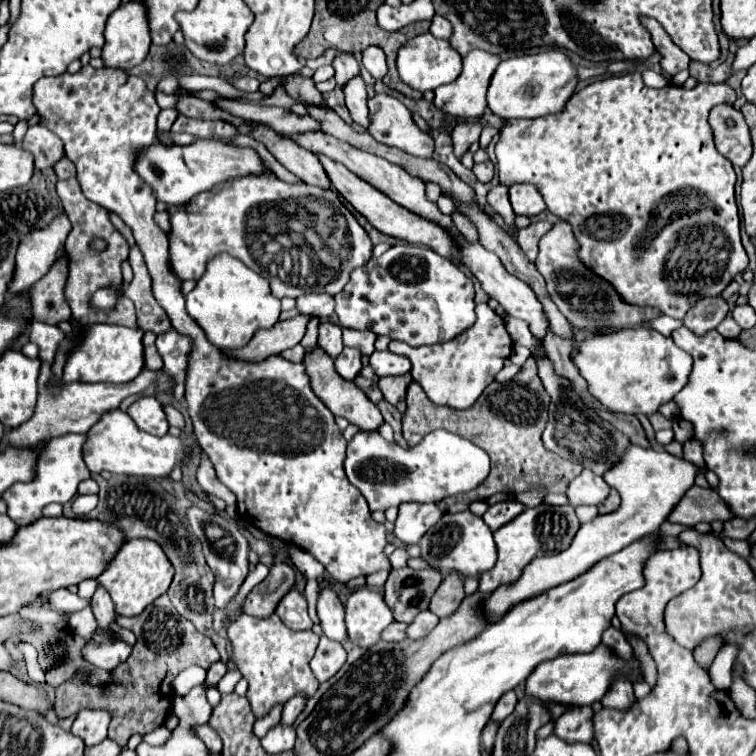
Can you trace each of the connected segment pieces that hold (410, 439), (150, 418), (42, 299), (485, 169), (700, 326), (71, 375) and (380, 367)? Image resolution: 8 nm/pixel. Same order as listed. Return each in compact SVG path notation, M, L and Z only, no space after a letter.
M527 359L519 375L507 383L493 381L483 395L465 411L441 407L427 399L427 395L421 391L419 383L411 381L407 387L407 411L403 413L403 437L409 447L415 447L423 441L423 437L433 429L447 429L451 433L457 433L491 457L491 471L489 479L485 479L479 487L459 493L457 497L447 497L443 501L437 501L437 507L443 513L455 513L469 507L475 499L487 499L493 493L519 493L529 491L531 487L539 487L539 483L551 483L551 479L563 477L567 481L575 479L581 471L581 463L573 463L567 459L561 459L559 455L547 451L541 441L541 433L547 423L547 401L539 399L539 393L547 393L543 389L543 383L537 375L537 365L533 359Z
M143 397L139 401L135 401L129 409L127 409L129 417L135 421L139 431L151 433L151 435L167 435L167 419L163 413L161 403L155 397Z
M67 257L55 261L51 271L39 279L25 293L33 303L33 315L43 315L45 323L57 325L59 321L71 321L71 309L65 301L65 281L67 281Z
M487 161L487 163L477 163L477 165L473 167L473 173L475 173L475 177L477 177L481 183L489 183L489 181L493 179L493 175L495 175L493 163L491 163L491 161Z
M711 297L711 299L701 299L691 311L687 311L683 325L689 331L695 331L695 335L705 335L707 331L715 329L727 315L729 307L723 297Z
M107 323L87 325L79 343L69 351L63 367L63 383L83 381L83 383L127 383L139 375L143 369L143 331Z
M373 351L371 355L371 367L379 377L385 375L403 375L411 371L411 361L403 355L391 353L391 351Z

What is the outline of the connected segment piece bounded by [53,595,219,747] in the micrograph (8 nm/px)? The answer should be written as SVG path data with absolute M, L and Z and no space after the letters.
M167 595L151 603L151 607L147 607L147 611L143 611L141 615L117 617L117 625L133 631L137 637L137 643L133 645L133 653L129 655L129 659L113 671L109 671L111 679L101 685L89 685L85 681L85 671L75 673L71 679L67 679L63 685L55 689L53 709L59 719L65 719L77 715L81 709L87 707L107 707L113 713L109 737L117 745L125 747L131 735L151 733L153 729L165 723L175 695L173 679L191 665L209 669L215 661L219 661L219 653L207 635L199 633L191 621L183 619L175 611Z

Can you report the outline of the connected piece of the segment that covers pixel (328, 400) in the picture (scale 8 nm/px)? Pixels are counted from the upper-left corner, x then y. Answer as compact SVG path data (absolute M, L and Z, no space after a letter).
M317 347L315 351L305 355L305 367L307 367L307 375L311 377L311 387L315 391L315 395L329 407L329 411L333 411L333 415L341 415L345 417L351 425L357 425L359 431L363 433L373 433L379 431L379 427L385 423L383 415L379 411L379 407L375 403L371 403L363 391L353 383L353 381L345 381L333 367L333 359L329 355L323 355L323 349Z

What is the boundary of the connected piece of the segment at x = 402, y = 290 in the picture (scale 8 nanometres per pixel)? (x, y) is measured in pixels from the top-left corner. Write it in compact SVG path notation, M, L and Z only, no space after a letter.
M399 243L393 245L381 257L373 257L363 267L351 273L349 283L341 293L335 295L335 313L341 327L349 329L369 329L375 335L387 335L389 339L399 339L409 345L433 345L453 339L463 333L475 321L475 291L471 279L451 261L437 255L433 249L423 245Z

